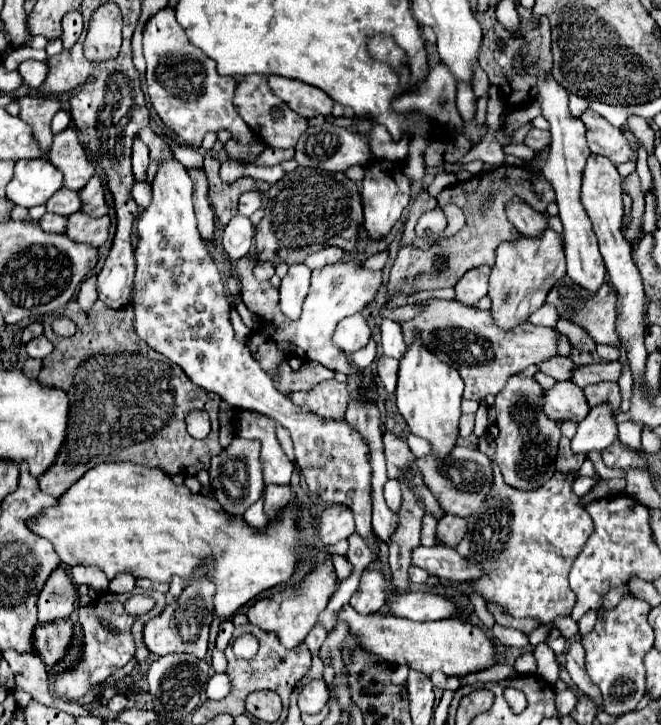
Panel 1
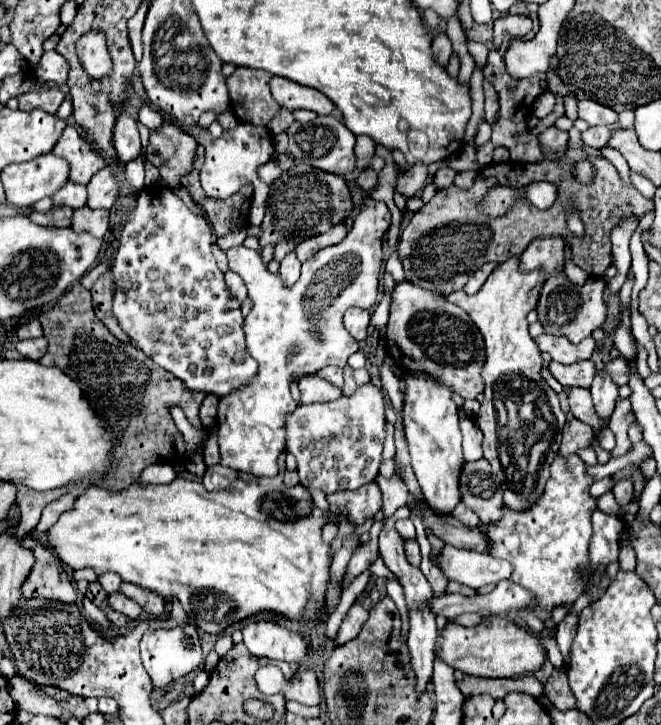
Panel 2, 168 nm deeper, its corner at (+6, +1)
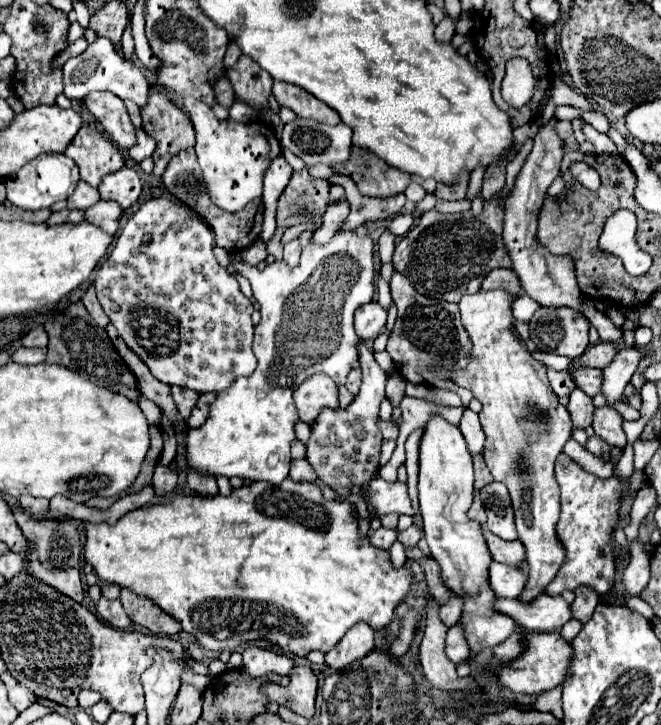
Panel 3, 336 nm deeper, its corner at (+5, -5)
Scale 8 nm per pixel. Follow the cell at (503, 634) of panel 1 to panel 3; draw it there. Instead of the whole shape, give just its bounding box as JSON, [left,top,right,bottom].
[446,622,470,664]

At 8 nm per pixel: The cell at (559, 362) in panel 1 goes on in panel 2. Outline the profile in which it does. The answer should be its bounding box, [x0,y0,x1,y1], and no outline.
[549,360,597,388]

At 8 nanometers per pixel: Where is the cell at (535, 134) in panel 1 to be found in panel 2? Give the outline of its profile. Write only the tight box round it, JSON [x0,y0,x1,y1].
[539,126,569,152]

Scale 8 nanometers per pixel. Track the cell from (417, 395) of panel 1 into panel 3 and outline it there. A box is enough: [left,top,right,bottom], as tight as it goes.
[418,416,516,654]

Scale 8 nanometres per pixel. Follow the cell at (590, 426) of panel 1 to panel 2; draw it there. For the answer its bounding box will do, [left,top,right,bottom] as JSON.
[591,374,619,418]

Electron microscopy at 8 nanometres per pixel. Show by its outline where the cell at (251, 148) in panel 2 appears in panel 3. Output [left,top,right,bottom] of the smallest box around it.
[184,100,282,212]

